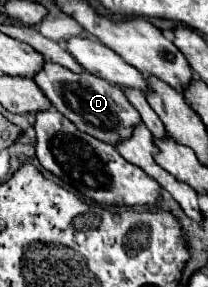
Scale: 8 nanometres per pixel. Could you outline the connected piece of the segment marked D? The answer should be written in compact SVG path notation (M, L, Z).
M47 60L41 72L37 72L35 82L65 118L69 118L81 132L93 134L101 142L117 146L119 142L131 138L135 126L141 124L141 116L135 110L135 106L127 100L125 92L119 86L113 86L89 72L75 74Z

